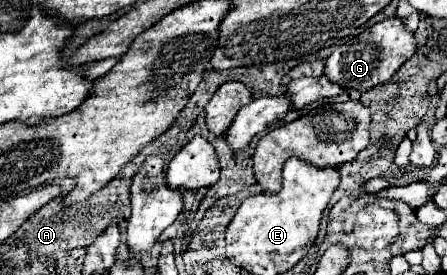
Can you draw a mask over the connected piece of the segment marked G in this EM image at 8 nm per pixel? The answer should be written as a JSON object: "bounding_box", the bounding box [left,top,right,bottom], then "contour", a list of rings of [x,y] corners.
{"bounding_box":[325,17,415,91],"contour":[[[387,17],[359,33],[353,43],[339,45],[325,61],[325,75],[345,89],[367,91],[373,85],[389,81],[391,75],[415,53],[415,47],[415,35],[405,29],[403,21],[399,17]]]}

